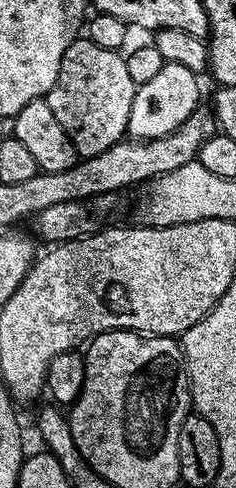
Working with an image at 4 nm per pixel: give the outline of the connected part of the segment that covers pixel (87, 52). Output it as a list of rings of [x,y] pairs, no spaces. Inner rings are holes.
[[[79,37],[64,53],[60,73],[44,98],[52,113],[56,113],[56,121],[64,125],[79,156],[85,157],[104,153],[124,139],[135,88],[132,77],[128,77],[125,58],[119,52],[100,49],[92,40]]]

